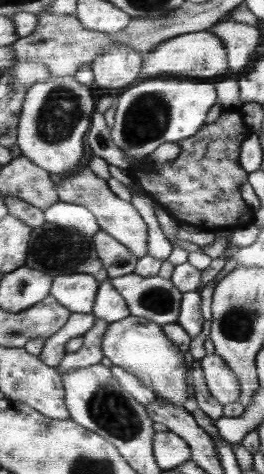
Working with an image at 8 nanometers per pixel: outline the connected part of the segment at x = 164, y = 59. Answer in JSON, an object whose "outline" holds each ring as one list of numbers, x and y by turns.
{"outline":[[209,29,189,34,182,34,171,40,160,43,155,48,144,54,140,68,143,78,157,78,157,76,199,76,211,78,227,70,228,55,226,44,219,36]]}

